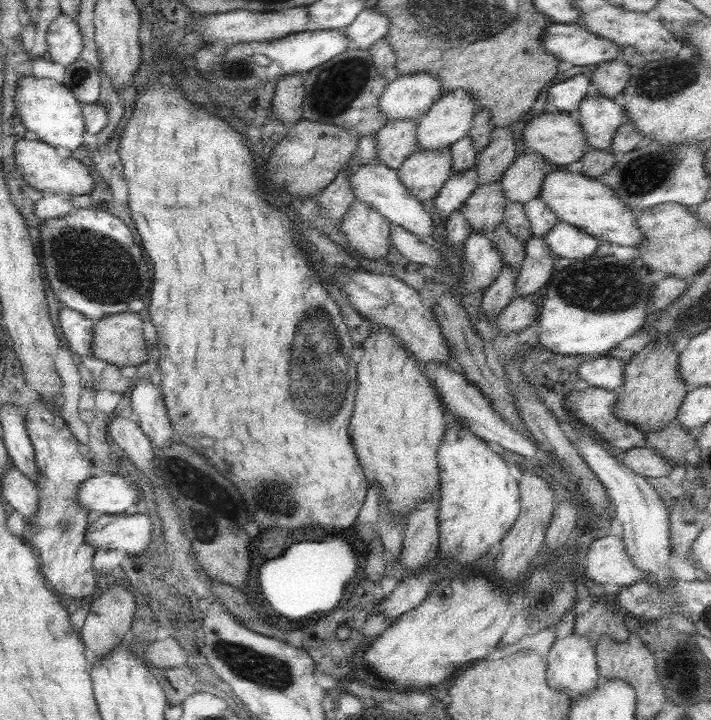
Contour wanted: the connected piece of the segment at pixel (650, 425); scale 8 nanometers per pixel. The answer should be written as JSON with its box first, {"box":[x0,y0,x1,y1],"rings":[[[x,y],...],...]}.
{"box":[613,339,686,434],"rings":[[[661,339],[652,340],[632,355],[623,368],[621,386],[613,406],[615,417],[643,434],[662,429],[669,421],[675,419],[679,404],[683,402],[686,394],[685,383],[681,381],[677,368],[678,353],[674,344],[667,339]]]}

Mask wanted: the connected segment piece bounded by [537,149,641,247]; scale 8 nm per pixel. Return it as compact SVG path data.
M585 150L578 160L581 163L580 173L571 173L564 168L550 168L537 197L553 212L557 222L569 223L593 235L598 241L635 247L641 242L639 227L635 225L636 214L631 213L631 209L615 197L613 190L597 180L615 164L613 158L614 154L609 150Z

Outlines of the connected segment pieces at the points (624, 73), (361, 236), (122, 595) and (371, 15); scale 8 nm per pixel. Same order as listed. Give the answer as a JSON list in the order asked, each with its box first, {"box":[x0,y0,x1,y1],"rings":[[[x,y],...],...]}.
[{"box":[589,60,629,99],"rings":[[[611,60],[597,65],[597,68],[589,74],[592,93],[603,95],[613,99],[621,94],[629,80],[629,66],[621,60]]]},{"box":[339,198,391,260],"rings":[[[354,198],[349,208],[343,213],[339,226],[342,239],[344,239],[344,242],[348,244],[351,250],[356,250],[367,260],[385,258],[390,245],[389,230],[391,230],[391,224],[385,220],[385,217],[377,213],[375,209]]]},{"box":[78,584,135,662],"rings":[[[113,584],[93,600],[84,623],[78,630],[79,639],[85,645],[84,650],[89,660],[92,659],[94,662],[95,659],[101,659],[101,657],[105,657],[109,651],[121,644],[123,634],[129,630],[133,614],[135,614],[134,597],[135,594],[129,592],[122,584],[121,586]]]},{"box":[343,3,389,50],"rings":[[[369,3],[361,9],[355,18],[343,30],[348,39],[348,47],[353,50],[368,50],[373,43],[377,43],[389,28],[389,19],[373,9]]]}]

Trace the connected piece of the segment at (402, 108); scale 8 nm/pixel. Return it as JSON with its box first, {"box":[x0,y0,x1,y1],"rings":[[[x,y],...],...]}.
{"box":[379,73,441,121],"rings":[[[413,73],[396,77],[379,94],[379,111],[387,121],[421,118],[441,97],[438,79],[429,74]]]}

